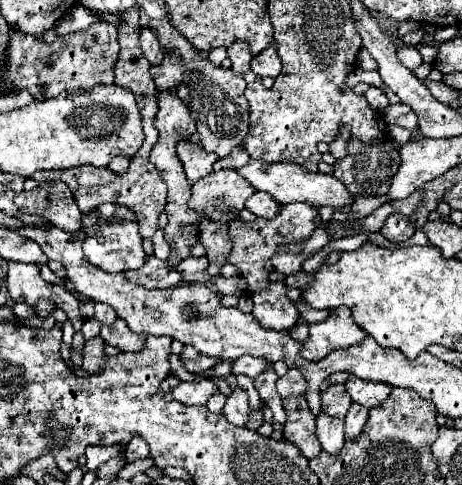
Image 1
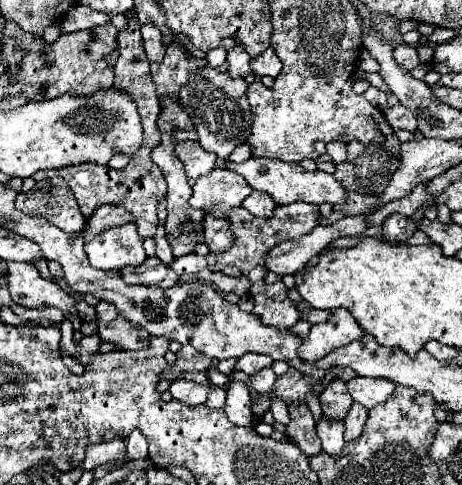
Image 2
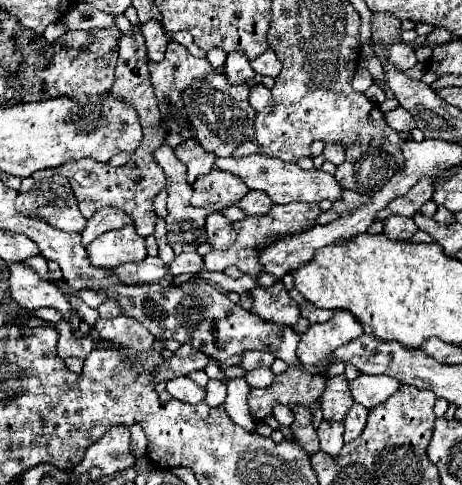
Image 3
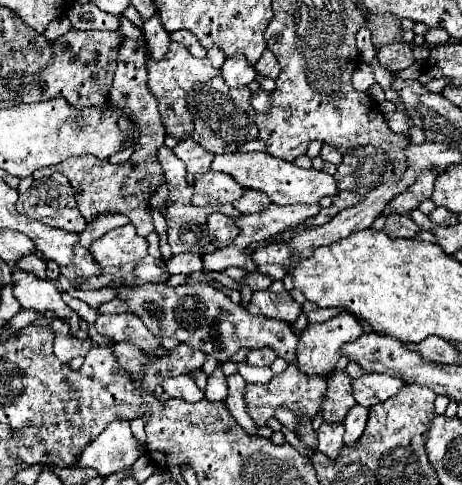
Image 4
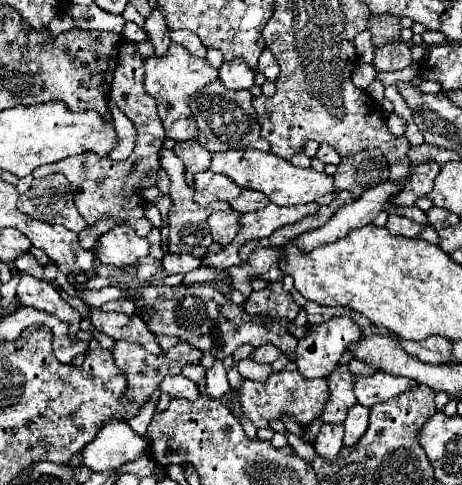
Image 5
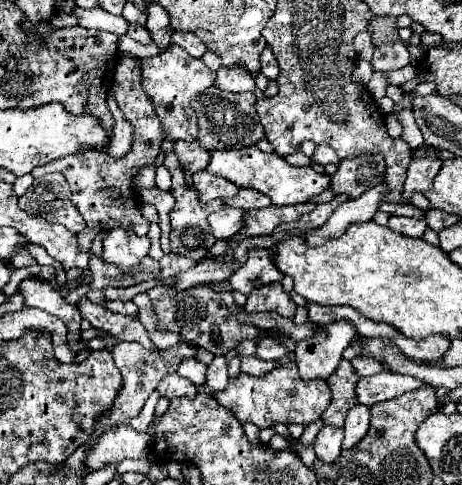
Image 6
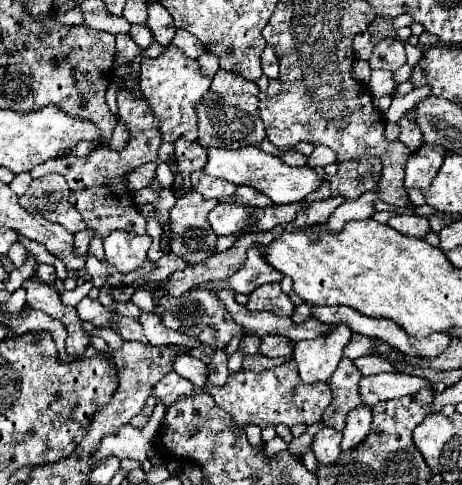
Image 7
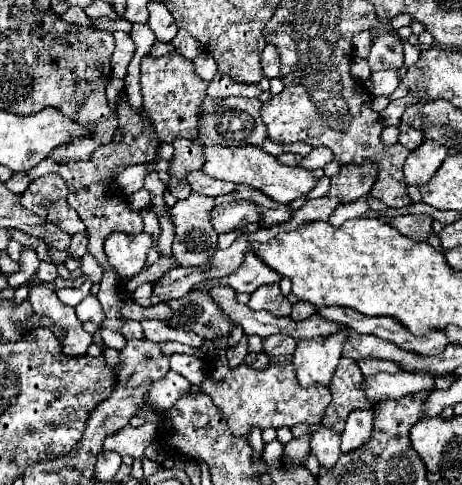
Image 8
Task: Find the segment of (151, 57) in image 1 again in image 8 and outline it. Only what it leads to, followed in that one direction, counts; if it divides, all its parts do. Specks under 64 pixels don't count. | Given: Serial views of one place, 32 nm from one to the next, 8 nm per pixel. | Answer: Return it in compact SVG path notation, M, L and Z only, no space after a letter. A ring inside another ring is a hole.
M150 2L148 4L148 12L150 12L148 26L156 34L156 40L170 42L176 36L176 32L178 32L178 26L176 26L174 16L170 14L170 10L162 2Z

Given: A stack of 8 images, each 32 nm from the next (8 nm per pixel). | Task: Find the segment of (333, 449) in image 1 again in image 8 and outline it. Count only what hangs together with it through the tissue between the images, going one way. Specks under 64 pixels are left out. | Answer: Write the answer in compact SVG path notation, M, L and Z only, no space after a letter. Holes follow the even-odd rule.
M320 428L312 434L310 450L324 468L332 468L340 458L340 434L330 432L328 428Z

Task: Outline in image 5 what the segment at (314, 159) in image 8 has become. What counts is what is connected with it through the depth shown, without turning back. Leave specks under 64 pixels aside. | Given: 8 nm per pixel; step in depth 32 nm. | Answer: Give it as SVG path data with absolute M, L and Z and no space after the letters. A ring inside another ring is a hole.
M320 144L316 158L318 158L322 164L340 164L340 160L342 160L342 158L338 156L338 152L336 152L332 146L328 146L328 144Z

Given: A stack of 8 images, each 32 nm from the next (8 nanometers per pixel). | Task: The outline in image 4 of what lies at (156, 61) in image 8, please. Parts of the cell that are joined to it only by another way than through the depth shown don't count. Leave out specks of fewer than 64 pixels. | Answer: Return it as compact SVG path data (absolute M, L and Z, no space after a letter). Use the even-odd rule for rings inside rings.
M172 42L166 58L162 58L162 60L148 58L146 70L148 70L148 90L158 100L158 110L160 110L166 134L174 136L178 140L192 138L194 136L194 122L192 122L192 114L186 106L186 96L198 84L204 84L204 82L210 82L212 78L216 78L220 74L220 69L218 72L216 68L212 68L208 58L194 58L182 44Z

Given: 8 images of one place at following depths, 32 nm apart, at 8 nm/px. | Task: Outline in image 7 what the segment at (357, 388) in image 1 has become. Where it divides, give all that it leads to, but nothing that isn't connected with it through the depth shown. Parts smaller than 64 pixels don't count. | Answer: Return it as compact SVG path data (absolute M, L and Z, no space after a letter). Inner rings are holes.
M382 372L376 376L362 378L360 394L368 406L374 406L376 402L382 402L382 400L392 400L392 398L402 398L406 394L414 394L426 386L430 386L430 382L420 376L412 376L404 372L394 372L394 374Z

